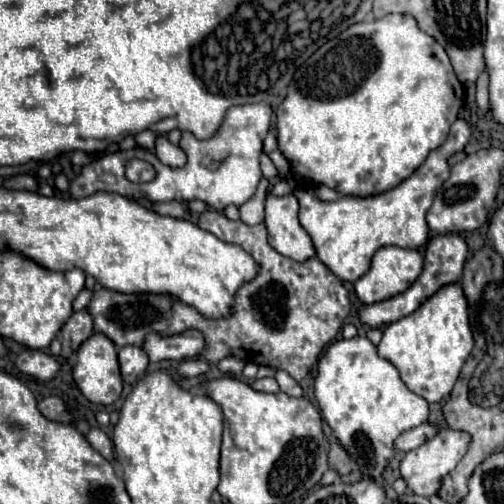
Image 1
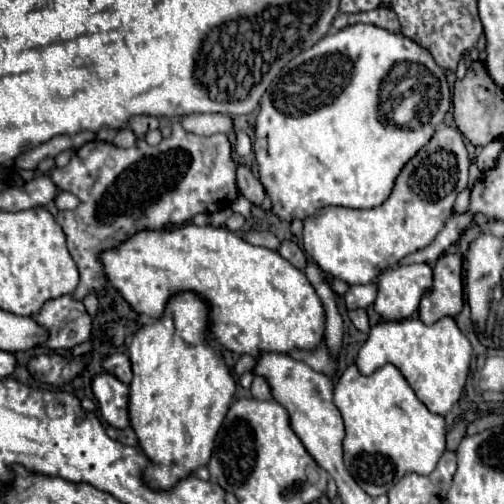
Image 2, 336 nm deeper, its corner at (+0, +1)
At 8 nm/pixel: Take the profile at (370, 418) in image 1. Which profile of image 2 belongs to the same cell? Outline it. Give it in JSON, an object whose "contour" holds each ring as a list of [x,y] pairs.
{"contour":[[[351,364],[339,378],[335,392],[333,392],[333,402],[339,408],[343,422],[345,422],[345,466],[349,474],[355,478],[355,482],[371,496],[387,494],[407,472],[415,474],[431,474],[445,452],[445,418],[439,414],[431,414],[423,402],[415,396],[403,374],[393,366],[385,364],[371,376],[359,374],[357,366]]]}

